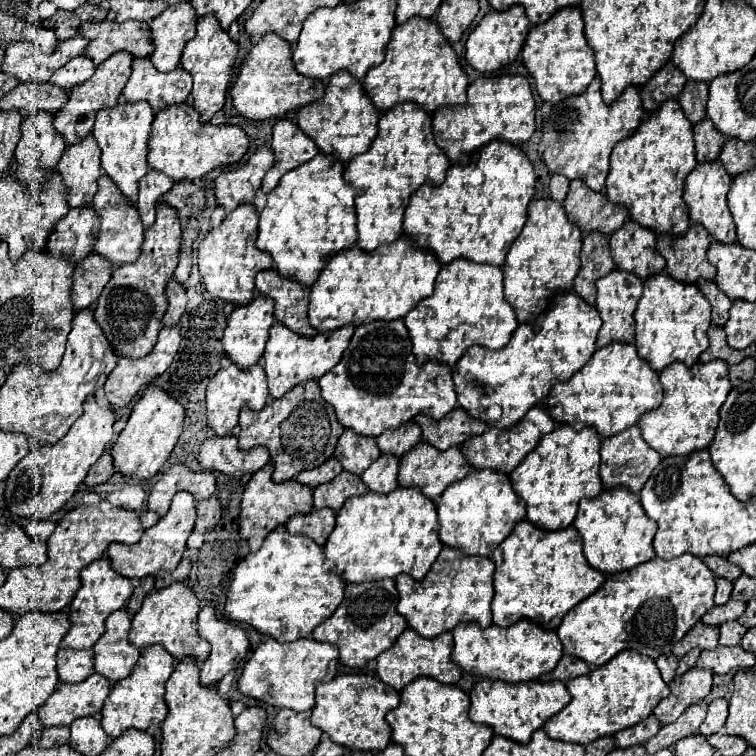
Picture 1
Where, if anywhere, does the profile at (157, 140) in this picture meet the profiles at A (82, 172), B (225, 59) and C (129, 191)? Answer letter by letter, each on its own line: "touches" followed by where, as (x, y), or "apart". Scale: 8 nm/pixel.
A: apart
B: touches (198, 114)
C: touches (148, 141)

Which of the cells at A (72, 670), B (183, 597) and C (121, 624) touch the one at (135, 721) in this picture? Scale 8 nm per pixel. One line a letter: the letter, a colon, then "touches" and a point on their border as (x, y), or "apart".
A: apart
B: touches (164, 648)
C: touches (132, 669)

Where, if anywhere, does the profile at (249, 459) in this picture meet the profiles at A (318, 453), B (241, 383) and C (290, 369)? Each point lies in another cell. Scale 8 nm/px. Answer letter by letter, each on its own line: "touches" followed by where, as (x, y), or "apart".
A: touches (253, 448)
B: touches (224, 436)
C: apart

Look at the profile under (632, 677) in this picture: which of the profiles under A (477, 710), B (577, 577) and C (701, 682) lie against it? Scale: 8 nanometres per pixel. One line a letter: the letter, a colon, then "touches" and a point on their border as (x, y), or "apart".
A: touches (563, 708)
B: apart
C: touches (663, 698)

